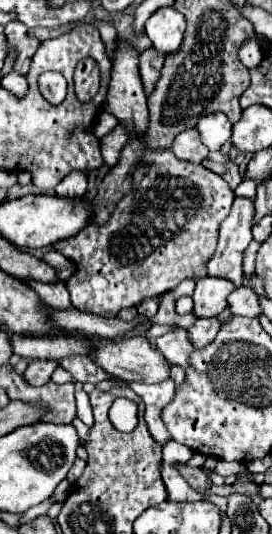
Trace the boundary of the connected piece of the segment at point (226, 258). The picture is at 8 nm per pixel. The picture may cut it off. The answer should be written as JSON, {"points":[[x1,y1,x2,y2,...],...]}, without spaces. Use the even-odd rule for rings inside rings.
{"points":[[238,196,232,204,228,218,220,224,218,248,208,262,208,274,228,278,236,286,242,282,242,260,244,250,252,242,254,226,254,204,250,198]]}

